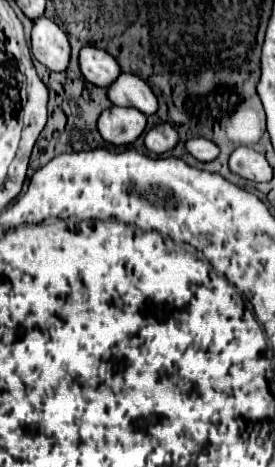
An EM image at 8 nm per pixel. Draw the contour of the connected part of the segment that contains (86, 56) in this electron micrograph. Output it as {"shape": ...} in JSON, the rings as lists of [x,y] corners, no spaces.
{"shape":[[[82,48],[80,52],[80,70],[84,78],[100,88],[110,88],[112,82],[120,76],[120,66],[118,62],[104,50],[100,48]]]}

